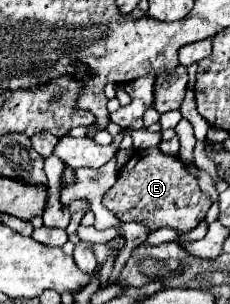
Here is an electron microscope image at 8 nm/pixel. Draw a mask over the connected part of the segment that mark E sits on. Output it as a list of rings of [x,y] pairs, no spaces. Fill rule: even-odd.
[[[158,147],[142,149],[120,171],[116,183],[103,197],[103,205],[114,212],[120,221],[142,221],[152,231],[172,227],[178,233],[188,233],[206,217],[212,201],[204,195],[196,179],[182,167],[182,163],[164,155]]]

